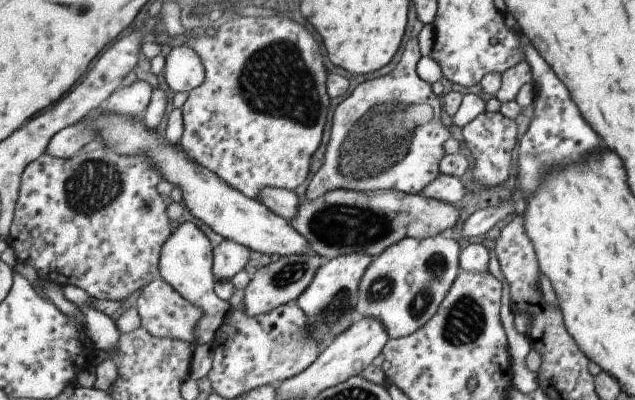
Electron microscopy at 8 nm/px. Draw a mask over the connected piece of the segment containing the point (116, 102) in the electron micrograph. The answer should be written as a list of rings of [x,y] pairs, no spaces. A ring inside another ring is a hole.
[[[136,80],[132,85],[120,85],[99,107],[98,111],[110,111],[112,115],[141,117],[148,106],[152,88],[146,81]]]

